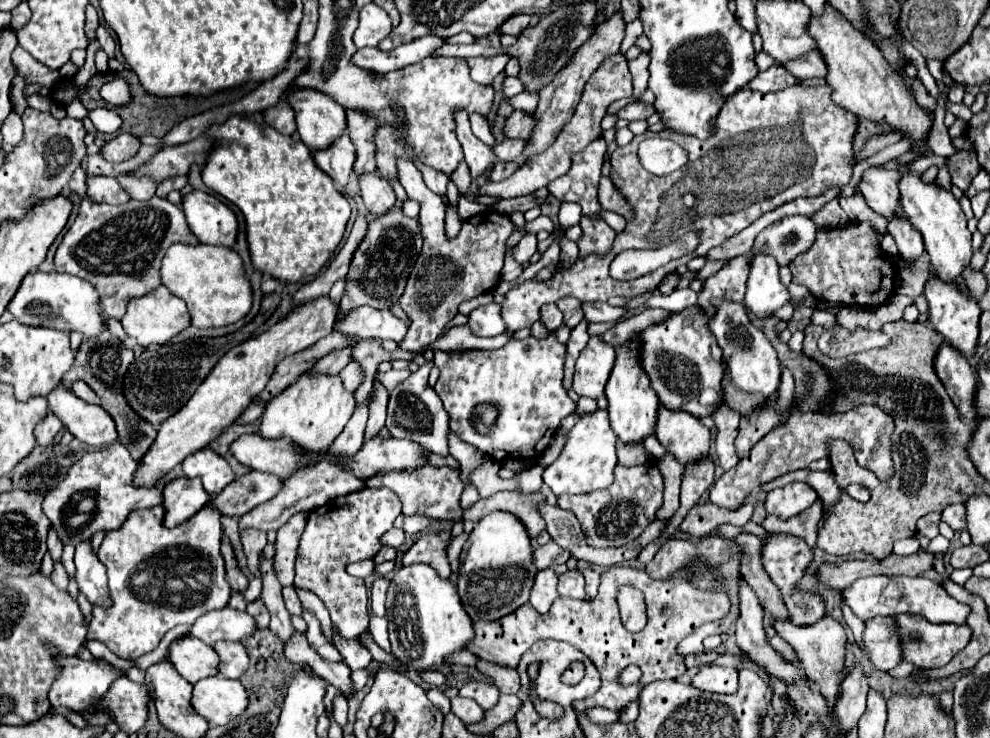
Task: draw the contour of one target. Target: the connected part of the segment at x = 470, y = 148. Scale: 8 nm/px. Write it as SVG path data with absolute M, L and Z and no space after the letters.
M457 112L455 122L457 122L457 138L463 146L463 154L465 154L465 162L469 166L471 178L479 178L489 168L487 164L495 162L495 154L491 148L487 148L481 140L473 136L467 112Z

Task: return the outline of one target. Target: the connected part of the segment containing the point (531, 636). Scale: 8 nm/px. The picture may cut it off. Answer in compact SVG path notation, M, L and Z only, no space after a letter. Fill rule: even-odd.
M693 558L687 566L679 568L679 572L667 576L667 580L663 578L655 580L639 568L611 566L605 572L601 572L599 594L591 602L557 598L547 614L539 614L535 612L535 608L531 608L531 604L523 604L519 610L511 612L511 616L503 616L501 620L495 622L479 620L473 624L475 640L467 646L467 650L487 662L517 668L523 652L527 652L539 638L553 638L567 642L577 650L581 650L589 660L593 660L593 664L601 674L601 688L597 690L597 694L581 702L573 702L575 712L585 712L591 706L603 706L607 710L621 712L639 694L639 686L621 688L617 684L617 676L625 666L639 664L639 668L643 670L641 680L645 684L667 680L667 678L679 678L687 670L683 664L683 656L675 652L679 640L689 636L697 626L705 622L721 620L729 614L731 602L723 588L701 590L693 584L695 576L701 576L703 572L709 570L711 568L703 558ZM621 586L633 586L645 594L647 626L641 632L633 634L621 624L621 614L617 604L617 592Z

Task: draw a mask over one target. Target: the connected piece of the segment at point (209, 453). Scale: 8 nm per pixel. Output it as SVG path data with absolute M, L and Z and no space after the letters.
M211 448L187 456L183 460L183 472L187 478L201 478L201 484L209 496L217 496L227 484L231 484L231 480L235 480L231 466Z

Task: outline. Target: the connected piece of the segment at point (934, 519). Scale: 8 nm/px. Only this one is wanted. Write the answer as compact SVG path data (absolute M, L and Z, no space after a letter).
M931 512L921 517L917 522L917 532L932 540L939 535L938 525L941 520L939 512Z

